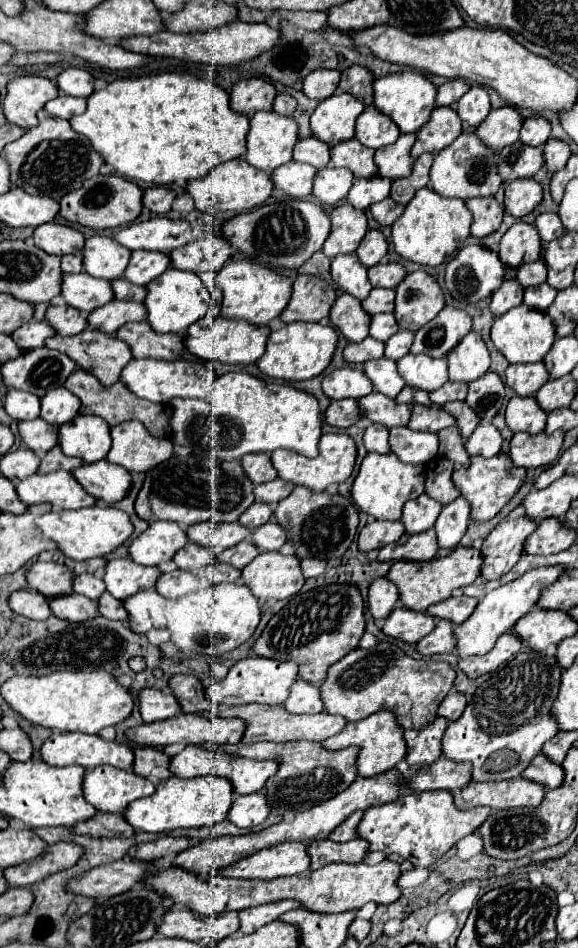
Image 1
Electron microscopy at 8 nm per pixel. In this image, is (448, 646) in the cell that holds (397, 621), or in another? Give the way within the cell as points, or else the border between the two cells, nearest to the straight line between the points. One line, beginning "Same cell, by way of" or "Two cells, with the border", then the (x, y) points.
Two cells, with the border (416, 644), (416, 642), (422, 640), (424, 636), (427, 636), (428, 634), (430, 634), (432, 630), (434, 630), (434, 628), (436, 627), (436, 620)

